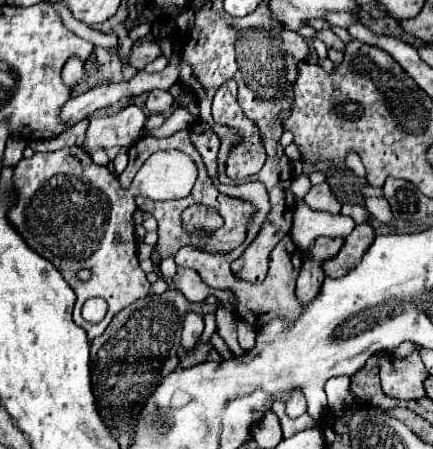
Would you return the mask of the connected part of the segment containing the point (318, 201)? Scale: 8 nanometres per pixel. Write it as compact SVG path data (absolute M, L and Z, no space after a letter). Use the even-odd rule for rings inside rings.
M320 183L320 185L314 185L306 197L304 197L306 205L314 211L328 211L332 215L336 215L340 211L340 201L332 195L330 187L326 183Z

